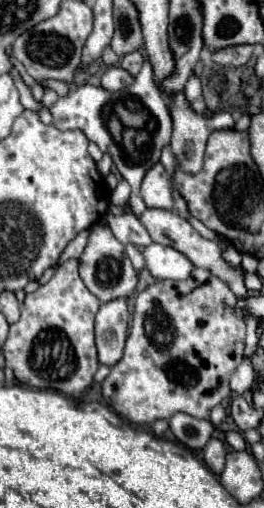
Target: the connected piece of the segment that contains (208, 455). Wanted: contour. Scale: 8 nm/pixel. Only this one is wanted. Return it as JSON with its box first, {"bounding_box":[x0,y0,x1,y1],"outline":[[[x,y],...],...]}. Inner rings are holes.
{"bounding_box":[203,439,225,473],"outline":[[[209,439],[209,443],[203,449],[203,461],[205,465],[213,471],[213,473],[221,473],[223,465],[225,465],[225,445],[219,439]]]}

